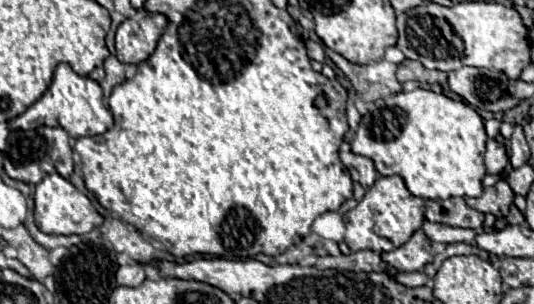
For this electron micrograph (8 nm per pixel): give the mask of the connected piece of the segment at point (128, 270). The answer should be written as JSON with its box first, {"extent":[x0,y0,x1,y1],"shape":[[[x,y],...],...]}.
{"extent":[116,264,146,286],"shape":[[[130,264],[130,266],[120,266],[116,272],[116,282],[120,286],[138,286],[146,280],[144,268],[140,264]]]}

